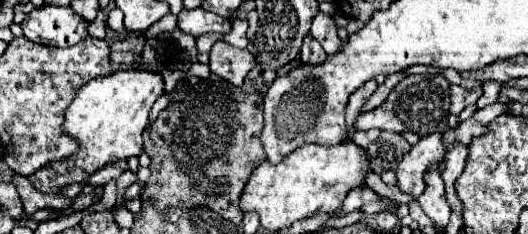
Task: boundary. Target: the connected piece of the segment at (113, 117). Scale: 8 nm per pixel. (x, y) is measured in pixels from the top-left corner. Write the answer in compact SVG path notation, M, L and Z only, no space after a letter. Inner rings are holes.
M119 71L107 77L95 77L91 79L87 85L83 85L79 89L79 95L73 99L73 103L67 107L65 111L65 123L63 123L63 133L73 137L79 143L79 151L73 153L67 159L61 161L51 161L47 165L43 165L39 171L35 171L31 177L27 177L31 181L31 185L47 195L55 195L61 191L61 187L71 185L71 183L81 183L85 185L89 175L93 175L97 169L101 169L107 163L115 163L115 161L125 161L129 157L137 157L143 153L143 141L141 141L141 133L149 123L149 111L155 103L157 97L163 95L163 79L159 73L147 73L147 71Z

